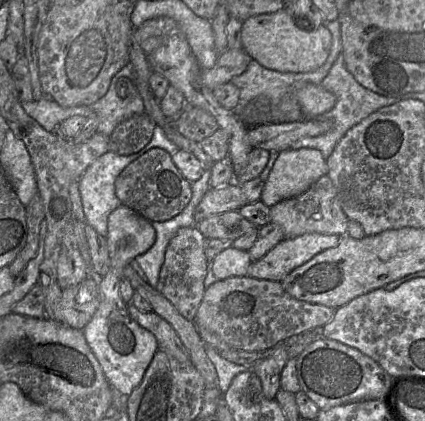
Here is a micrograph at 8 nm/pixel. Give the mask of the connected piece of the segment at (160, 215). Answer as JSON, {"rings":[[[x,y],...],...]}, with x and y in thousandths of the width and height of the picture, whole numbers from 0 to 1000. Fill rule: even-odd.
{"rings":[[[360,352],[306,387],[280,416],[271,454],[289,487],[355,527],[393,525],[424,508],[452,470],[445,432],[386,354]]]}

